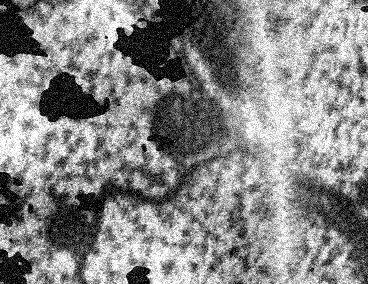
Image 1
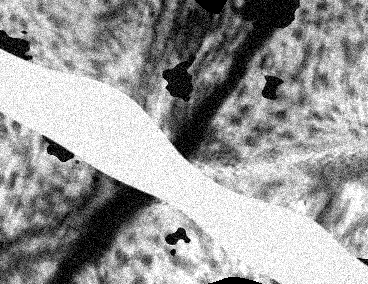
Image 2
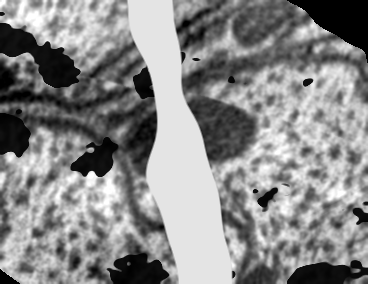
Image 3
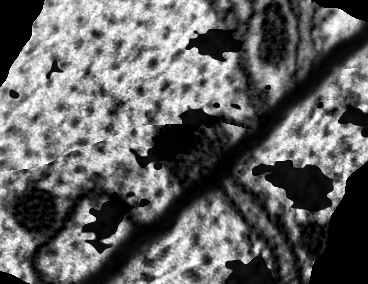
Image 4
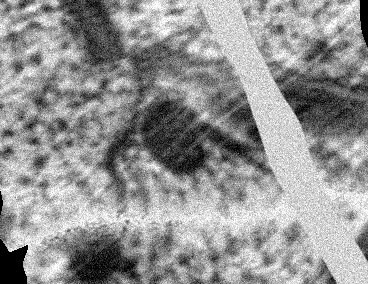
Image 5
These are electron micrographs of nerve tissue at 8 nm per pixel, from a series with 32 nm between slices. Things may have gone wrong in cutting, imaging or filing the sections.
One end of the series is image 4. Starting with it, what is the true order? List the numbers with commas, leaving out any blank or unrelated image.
4, 3, 2, 5, 1

